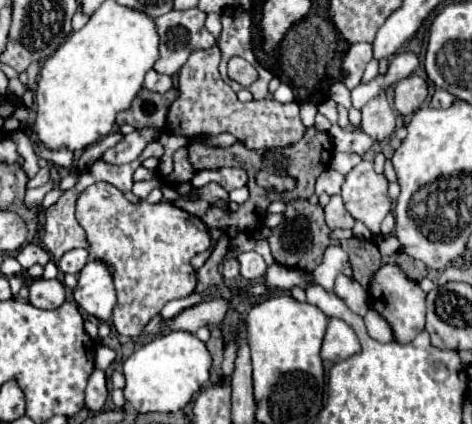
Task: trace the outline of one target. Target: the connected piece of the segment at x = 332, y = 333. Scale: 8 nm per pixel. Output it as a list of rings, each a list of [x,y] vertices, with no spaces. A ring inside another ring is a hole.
[[[330,319],[322,343],[322,359],[338,363],[360,351],[360,343],[352,327],[342,319]]]

